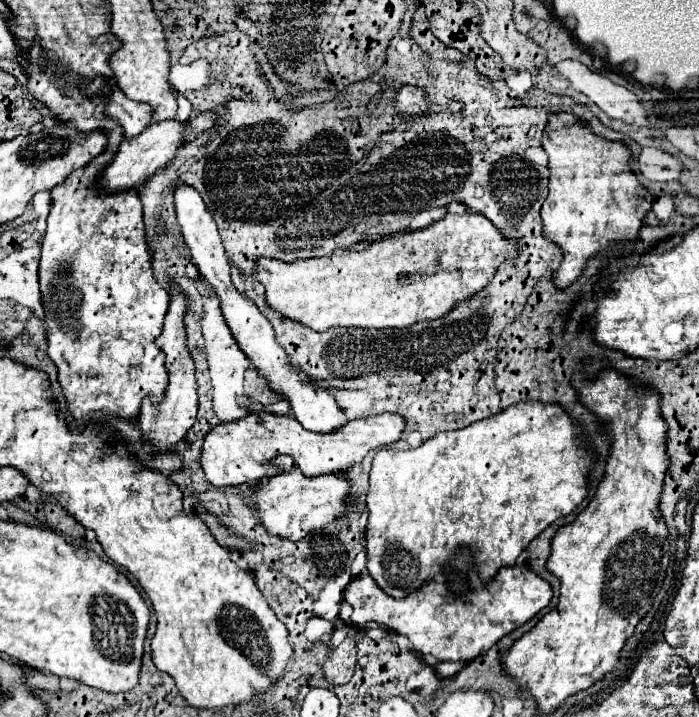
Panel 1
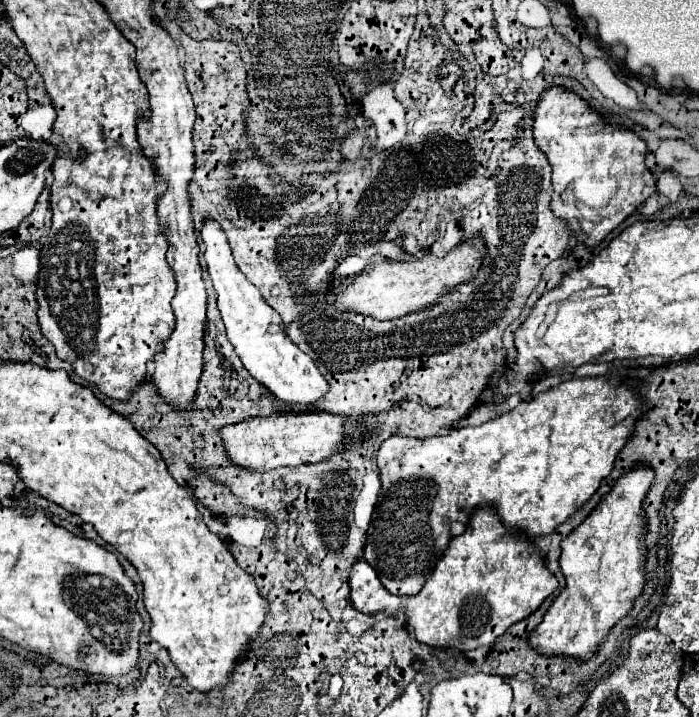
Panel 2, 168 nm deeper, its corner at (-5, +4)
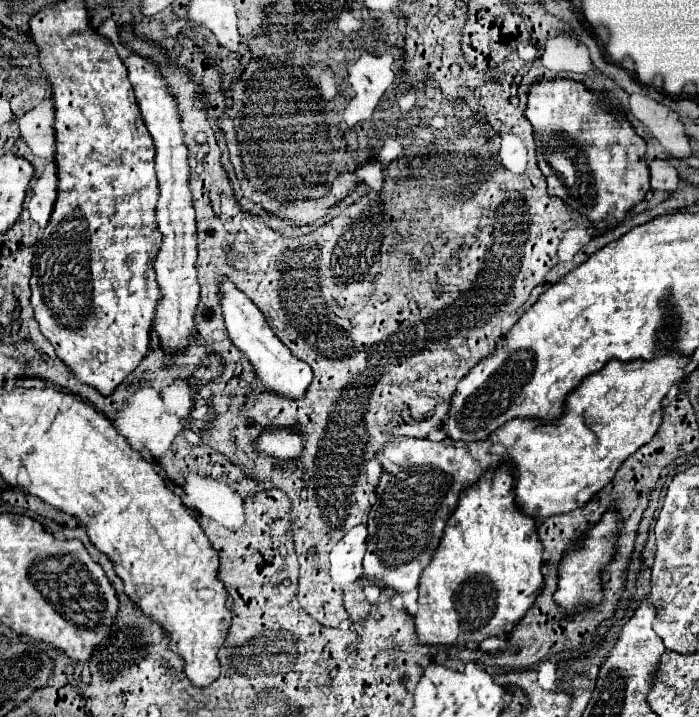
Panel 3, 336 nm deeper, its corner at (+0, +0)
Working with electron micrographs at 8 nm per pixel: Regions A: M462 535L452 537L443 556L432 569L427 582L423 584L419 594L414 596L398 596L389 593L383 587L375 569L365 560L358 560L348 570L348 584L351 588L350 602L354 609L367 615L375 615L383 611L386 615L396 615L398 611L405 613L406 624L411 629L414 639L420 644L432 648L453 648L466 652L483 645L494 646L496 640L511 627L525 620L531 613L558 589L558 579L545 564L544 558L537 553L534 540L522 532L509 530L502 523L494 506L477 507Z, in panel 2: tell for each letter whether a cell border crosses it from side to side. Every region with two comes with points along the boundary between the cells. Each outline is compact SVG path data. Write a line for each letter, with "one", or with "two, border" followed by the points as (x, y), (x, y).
A: one

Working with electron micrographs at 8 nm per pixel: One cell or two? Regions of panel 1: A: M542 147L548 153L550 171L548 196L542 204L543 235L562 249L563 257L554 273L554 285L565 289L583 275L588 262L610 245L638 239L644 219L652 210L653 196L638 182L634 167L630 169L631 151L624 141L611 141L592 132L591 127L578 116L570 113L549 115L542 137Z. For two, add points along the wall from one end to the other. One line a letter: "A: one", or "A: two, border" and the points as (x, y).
A: one

